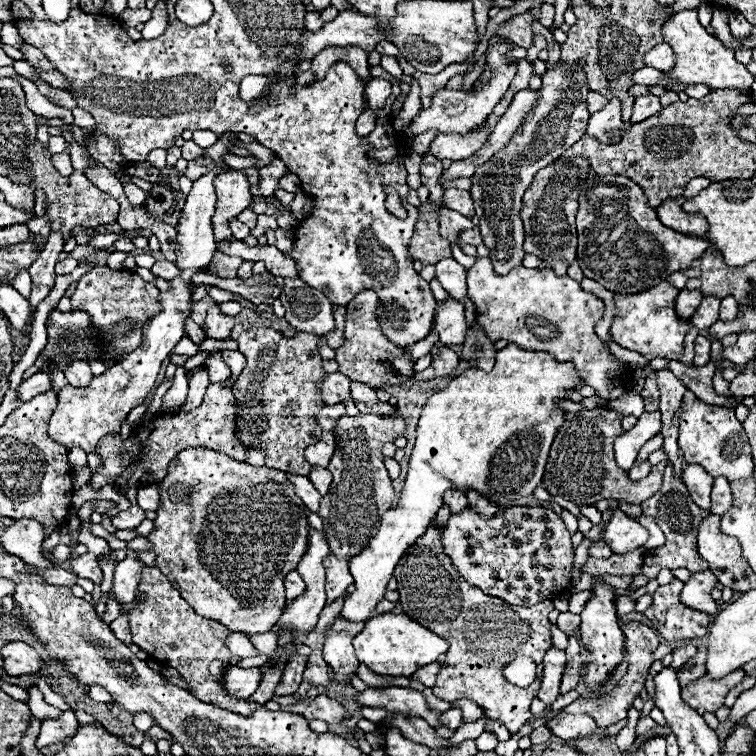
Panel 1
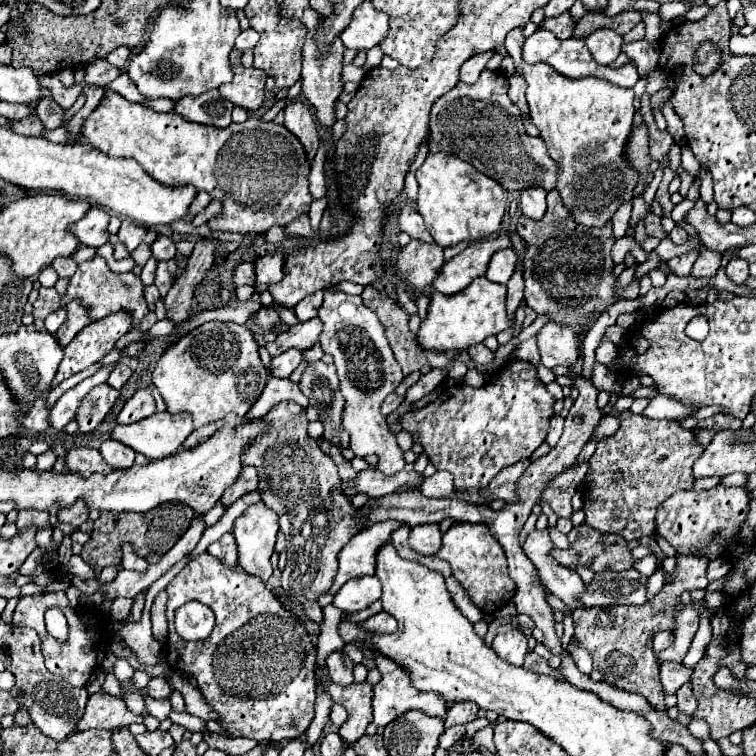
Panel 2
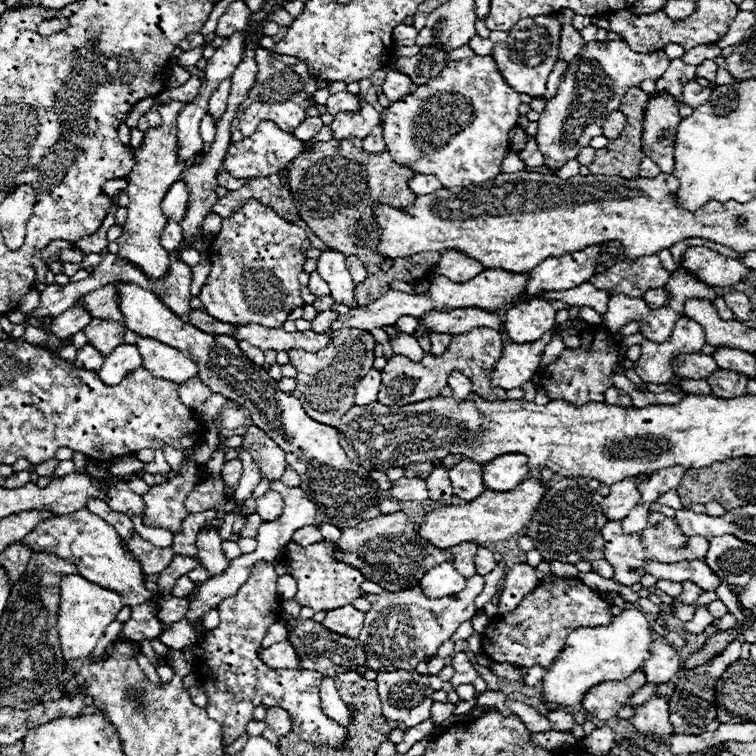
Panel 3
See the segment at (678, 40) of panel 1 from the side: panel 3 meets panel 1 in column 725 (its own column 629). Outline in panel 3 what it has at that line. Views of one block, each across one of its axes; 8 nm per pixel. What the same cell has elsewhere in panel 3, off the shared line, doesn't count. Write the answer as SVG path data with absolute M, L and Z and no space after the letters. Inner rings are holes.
M624 40L586 42L586 48L582 48L574 60L570 60L556 96L546 102L546 110L538 120L538 132L534 138L544 154L546 166L564 166L568 160L576 158L594 136L602 136L606 116L618 110L628 88L638 86L642 80L658 80L668 66L670 58L662 50L638 54L630 50Z

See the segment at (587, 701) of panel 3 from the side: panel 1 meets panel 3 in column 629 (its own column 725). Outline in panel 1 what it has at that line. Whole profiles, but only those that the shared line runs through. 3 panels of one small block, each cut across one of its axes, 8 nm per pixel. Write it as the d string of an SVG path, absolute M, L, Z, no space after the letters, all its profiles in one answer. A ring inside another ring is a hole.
M736 670L732 672L732 676L724 676L724 680L708 680L706 676L702 676L700 680L688 684L686 688L682 688L682 700L694 708L698 714L704 712L716 712L718 708L724 706L724 698L726 694L738 686L744 680L744 670Z

